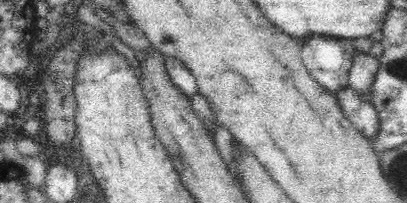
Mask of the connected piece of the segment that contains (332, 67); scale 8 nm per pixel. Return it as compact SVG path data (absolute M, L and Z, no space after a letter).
M324 35L304 37L301 57L307 71L327 92L349 86L348 70L354 56L353 39Z

